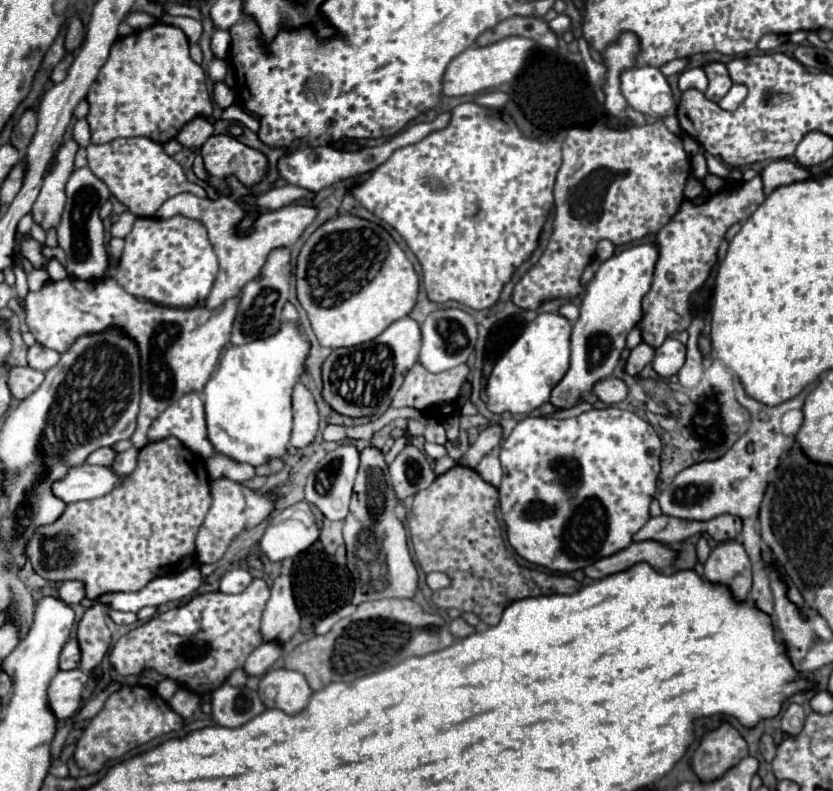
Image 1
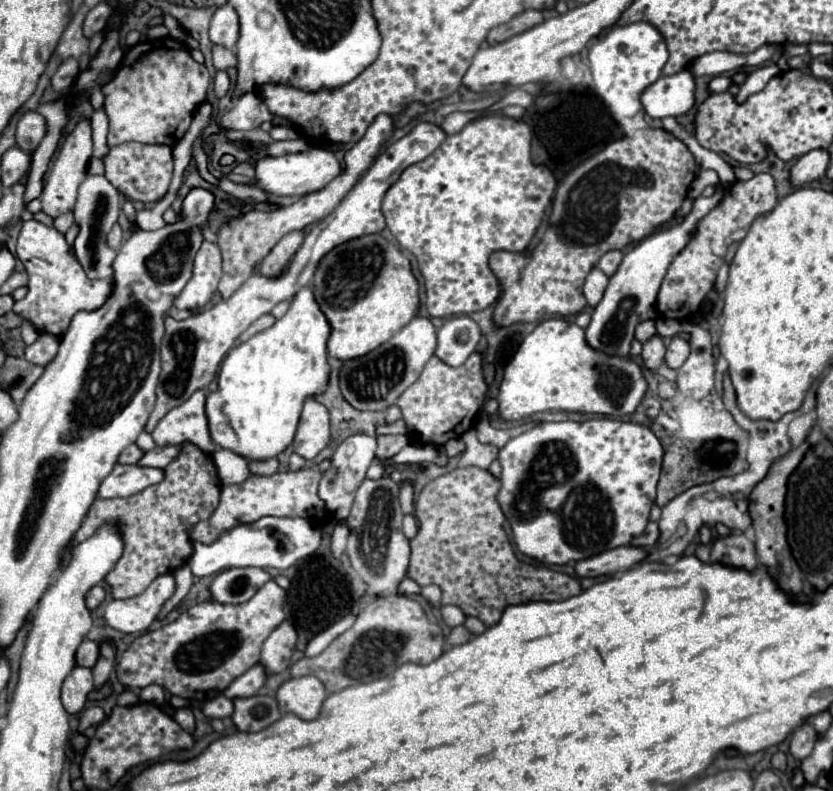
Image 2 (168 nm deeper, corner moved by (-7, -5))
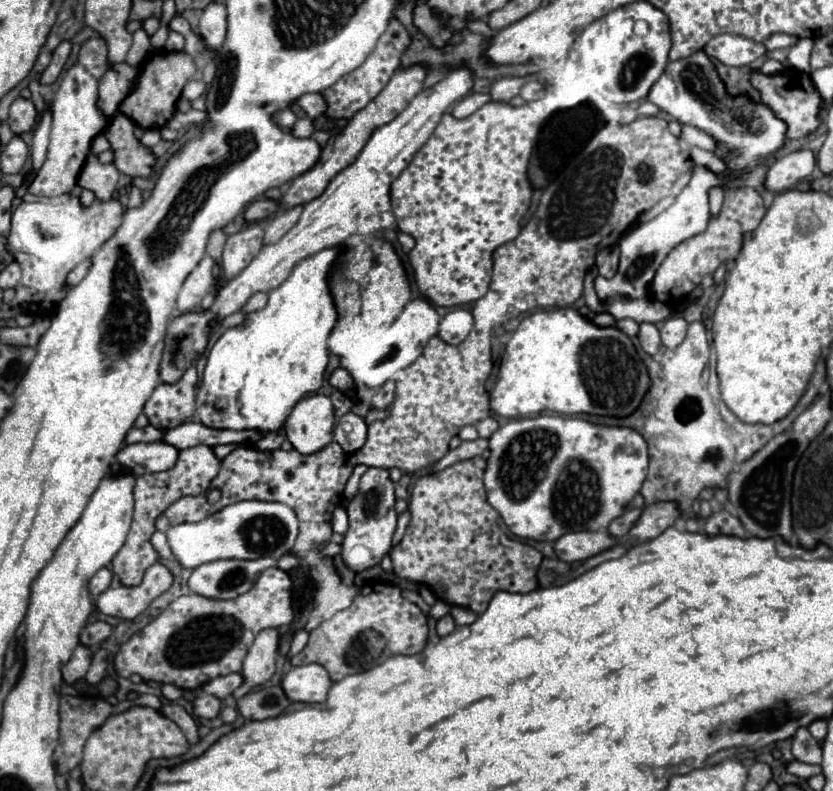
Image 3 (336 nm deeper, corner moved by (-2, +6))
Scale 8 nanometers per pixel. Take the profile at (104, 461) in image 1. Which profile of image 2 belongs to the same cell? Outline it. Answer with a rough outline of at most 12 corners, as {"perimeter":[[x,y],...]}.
{"perimeter":[[130,445],[120,453],[120,465],[136,463],[144,451]]}

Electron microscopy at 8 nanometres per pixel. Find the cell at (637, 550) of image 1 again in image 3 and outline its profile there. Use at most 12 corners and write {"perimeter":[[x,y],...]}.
{"perimeter":[[569,532],[553,542],[563,562],[587,560],[615,540],[609,532]]}

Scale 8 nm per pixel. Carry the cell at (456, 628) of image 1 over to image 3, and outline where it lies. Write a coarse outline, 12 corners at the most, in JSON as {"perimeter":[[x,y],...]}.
{"perimeter":[[451,614],[437,620],[437,634],[447,636],[455,630]]}

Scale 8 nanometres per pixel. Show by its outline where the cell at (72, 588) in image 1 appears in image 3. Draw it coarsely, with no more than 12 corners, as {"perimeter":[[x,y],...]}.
{"perimeter":[[109,568],[89,580],[89,592],[97,598],[113,580]]}

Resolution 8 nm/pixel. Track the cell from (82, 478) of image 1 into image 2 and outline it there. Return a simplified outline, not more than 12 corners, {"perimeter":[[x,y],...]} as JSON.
{"perimeter":[[116,465],[100,499],[130,497],[160,483],[162,469]]}

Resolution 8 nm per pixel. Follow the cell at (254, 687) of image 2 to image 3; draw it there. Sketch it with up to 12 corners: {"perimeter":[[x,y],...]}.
{"perimeter":[[219,676],[203,686],[203,694],[225,700],[243,676]]}

